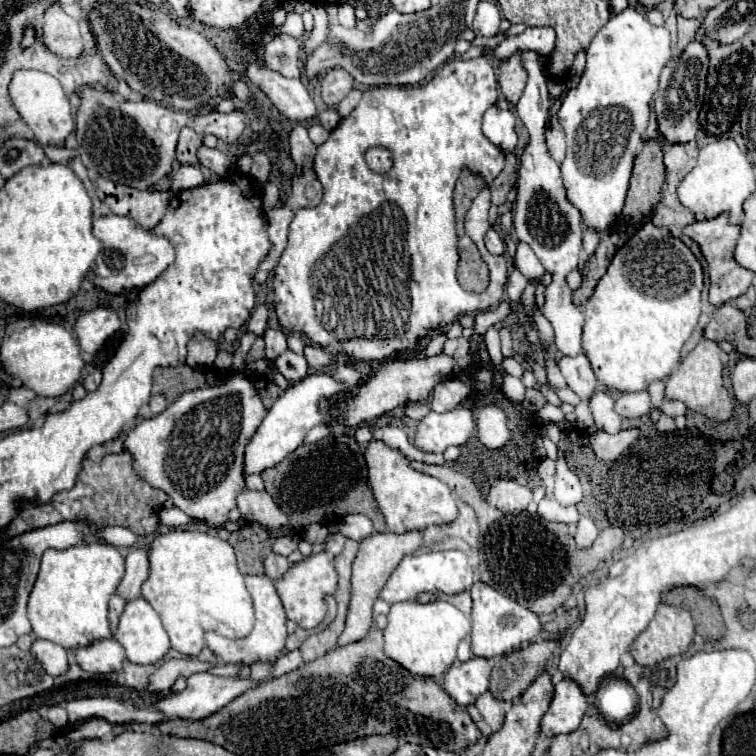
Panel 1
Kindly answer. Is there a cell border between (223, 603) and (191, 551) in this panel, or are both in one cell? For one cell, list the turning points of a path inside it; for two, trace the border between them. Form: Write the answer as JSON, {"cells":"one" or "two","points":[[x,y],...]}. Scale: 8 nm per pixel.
{"cells":"one","points":[[207,577]]}

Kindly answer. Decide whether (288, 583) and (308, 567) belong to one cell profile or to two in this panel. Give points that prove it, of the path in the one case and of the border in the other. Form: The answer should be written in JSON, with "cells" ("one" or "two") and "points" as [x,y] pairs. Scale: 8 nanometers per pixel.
{"cells":"one","points":[[298,577]]}

